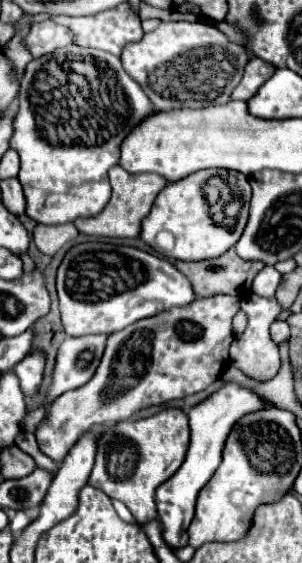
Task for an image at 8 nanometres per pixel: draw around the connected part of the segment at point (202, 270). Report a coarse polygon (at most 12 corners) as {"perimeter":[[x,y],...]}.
{"perimeter":[[234,248],[220,258],[174,264],[198,296],[246,298],[262,262]]}

